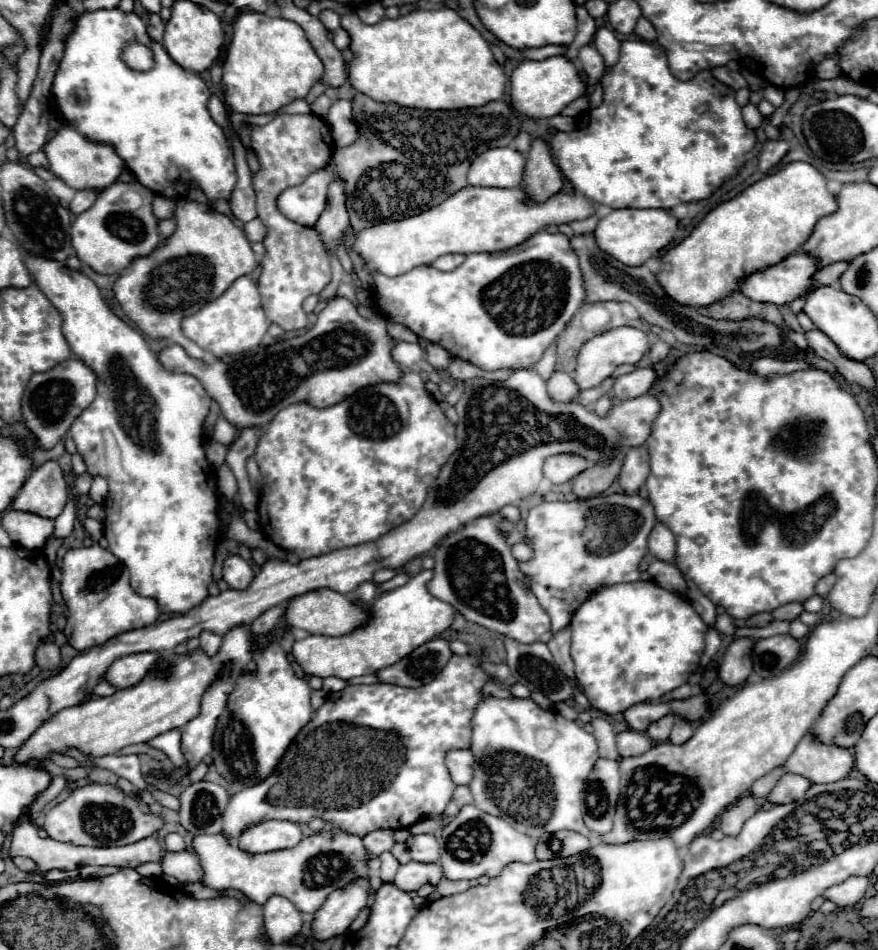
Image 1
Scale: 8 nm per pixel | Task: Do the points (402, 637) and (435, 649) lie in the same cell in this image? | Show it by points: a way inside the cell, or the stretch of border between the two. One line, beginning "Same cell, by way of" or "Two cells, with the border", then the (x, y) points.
Two cells, with the border (375, 674), (379, 669), (393, 665), (399, 659), (407, 657), (407, 655), (410, 655), (423, 643), (440, 637)

